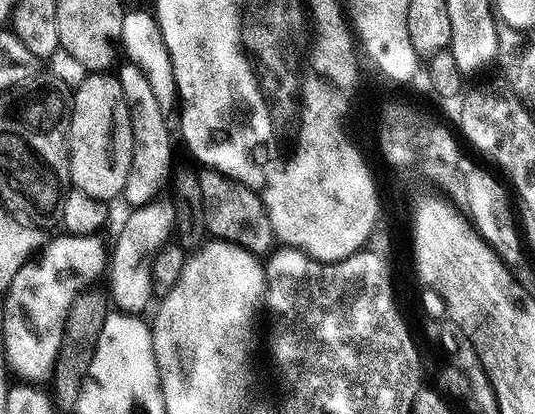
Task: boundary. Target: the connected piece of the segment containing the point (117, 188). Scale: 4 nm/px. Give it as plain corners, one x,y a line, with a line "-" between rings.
91,73
88,74
86,79
81,81
81,85
74,88
73,98
70,100
70,112
71,119
67,123
67,163
69,166
75,163
75,175
71,178
70,186
74,190
86,193
91,191
89,197
95,198
96,195
110,195
113,201
118,200
123,194
125,189
125,178
123,175
129,177
129,165
133,161
133,129
131,128
131,118
129,117
129,109
127,108
127,102
125,101
123,94
121,93
121,87
119,80
114,74
111,73

